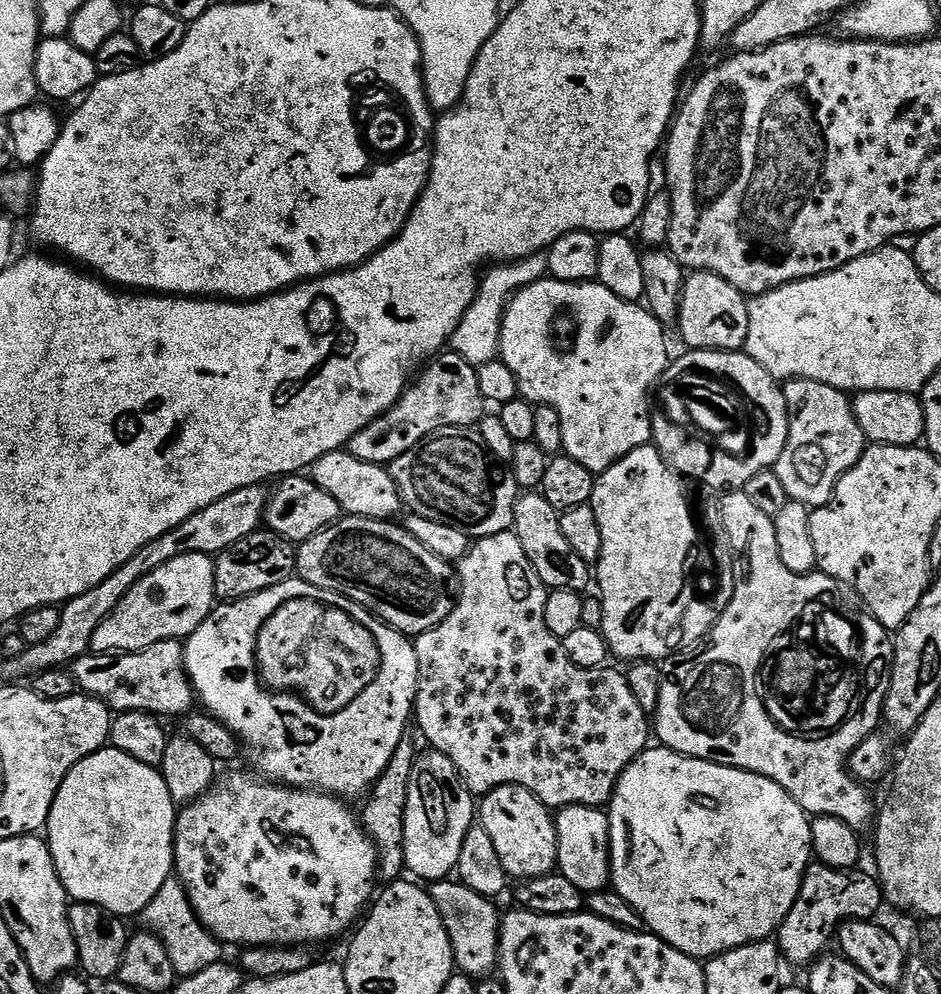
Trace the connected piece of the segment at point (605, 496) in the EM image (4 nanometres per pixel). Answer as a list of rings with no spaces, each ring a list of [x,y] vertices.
[[[645,446],[626,454],[626,458],[596,476],[590,503],[602,534],[602,554],[594,565],[594,584],[600,587],[598,599],[602,606],[600,628],[609,653],[623,662],[660,662],[665,659],[668,639],[696,596],[696,575],[716,568],[708,553],[708,540],[688,509],[688,500],[680,483],[681,477],[668,467],[655,446]]]

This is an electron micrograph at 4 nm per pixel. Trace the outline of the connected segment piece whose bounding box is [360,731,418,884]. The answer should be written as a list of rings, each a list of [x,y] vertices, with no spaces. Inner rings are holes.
[[[411,731],[404,732],[403,738],[398,742],[394,755],[387,763],[386,770],[372,785],[365,799],[364,812],[361,811],[361,823],[365,832],[371,837],[377,853],[377,875],[385,883],[392,883],[399,879],[405,871],[405,810],[406,798],[409,797],[410,774],[418,759],[415,735]]]

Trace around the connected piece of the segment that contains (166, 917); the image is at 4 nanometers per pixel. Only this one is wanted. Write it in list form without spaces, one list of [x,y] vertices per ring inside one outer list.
[[[179,878],[162,882],[162,890],[154,894],[150,906],[142,914],[143,927],[160,939],[162,946],[166,946],[166,954],[170,954],[170,962],[174,966],[177,977],[194,978],[198,970],[206,970],[206,966],[221,963],[222,945],[215,936],[211,936],[204,929],[202,922],[196,917],[188,891]]]

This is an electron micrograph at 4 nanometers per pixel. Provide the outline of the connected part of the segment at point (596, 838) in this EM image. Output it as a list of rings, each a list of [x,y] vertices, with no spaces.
[[[571,804],[559,809],[554,819],[558,838],[556,863],[560,875],[570,878],[570,882],[574,882],[574,886],[578,886],[582,893],[605,891],[612,878],[612,847],[607,811],[603,807]]]

